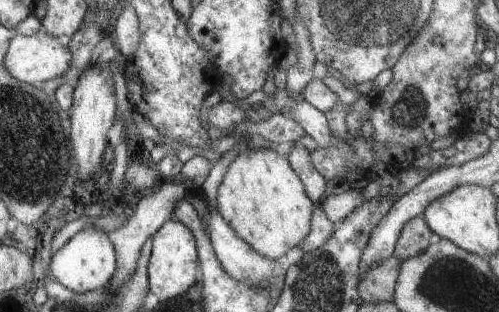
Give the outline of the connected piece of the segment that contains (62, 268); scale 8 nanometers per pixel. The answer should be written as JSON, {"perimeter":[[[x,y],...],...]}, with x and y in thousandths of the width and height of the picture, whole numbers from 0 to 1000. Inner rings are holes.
{"perimeter":[[[170,728],[106,814],[100,885],[122,917],[150,939],[208,923],[234,875],[236,808],[218,747],[200,731]]]}

